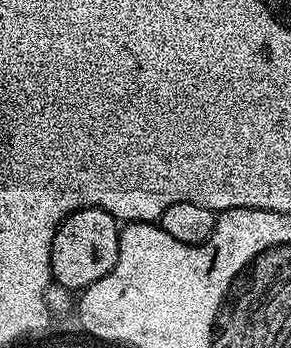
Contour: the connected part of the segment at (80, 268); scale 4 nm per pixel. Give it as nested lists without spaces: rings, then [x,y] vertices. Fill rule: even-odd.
[[[80,208],[59,225],[51,242],[51,276],[61,288],[84,290],[107,275],[118,258],[118,220],[102,208]]]

